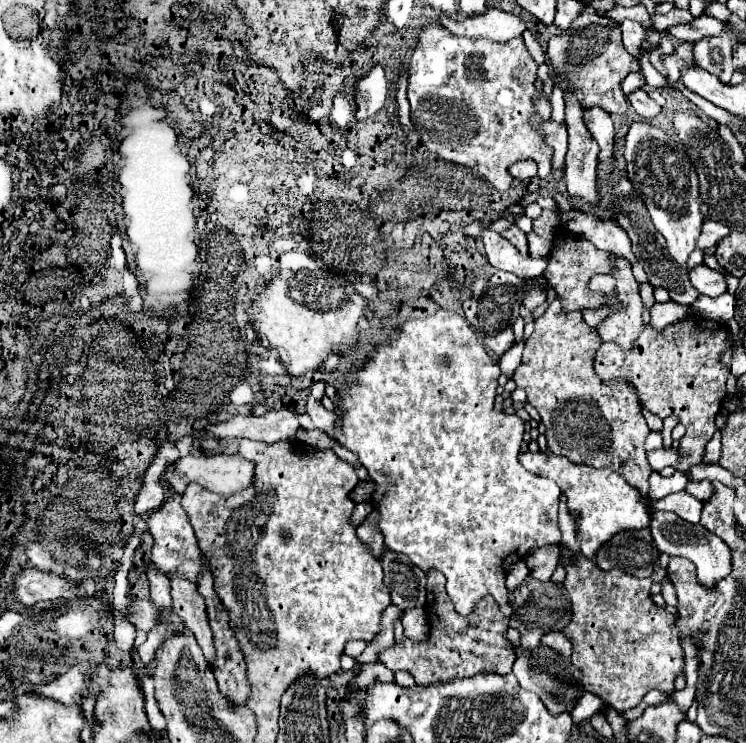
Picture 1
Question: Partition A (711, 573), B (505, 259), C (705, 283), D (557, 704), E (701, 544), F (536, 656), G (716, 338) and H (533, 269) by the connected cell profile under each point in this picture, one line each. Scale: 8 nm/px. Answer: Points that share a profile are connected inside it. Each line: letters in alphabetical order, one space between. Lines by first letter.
A E
B H
C
D F
G

